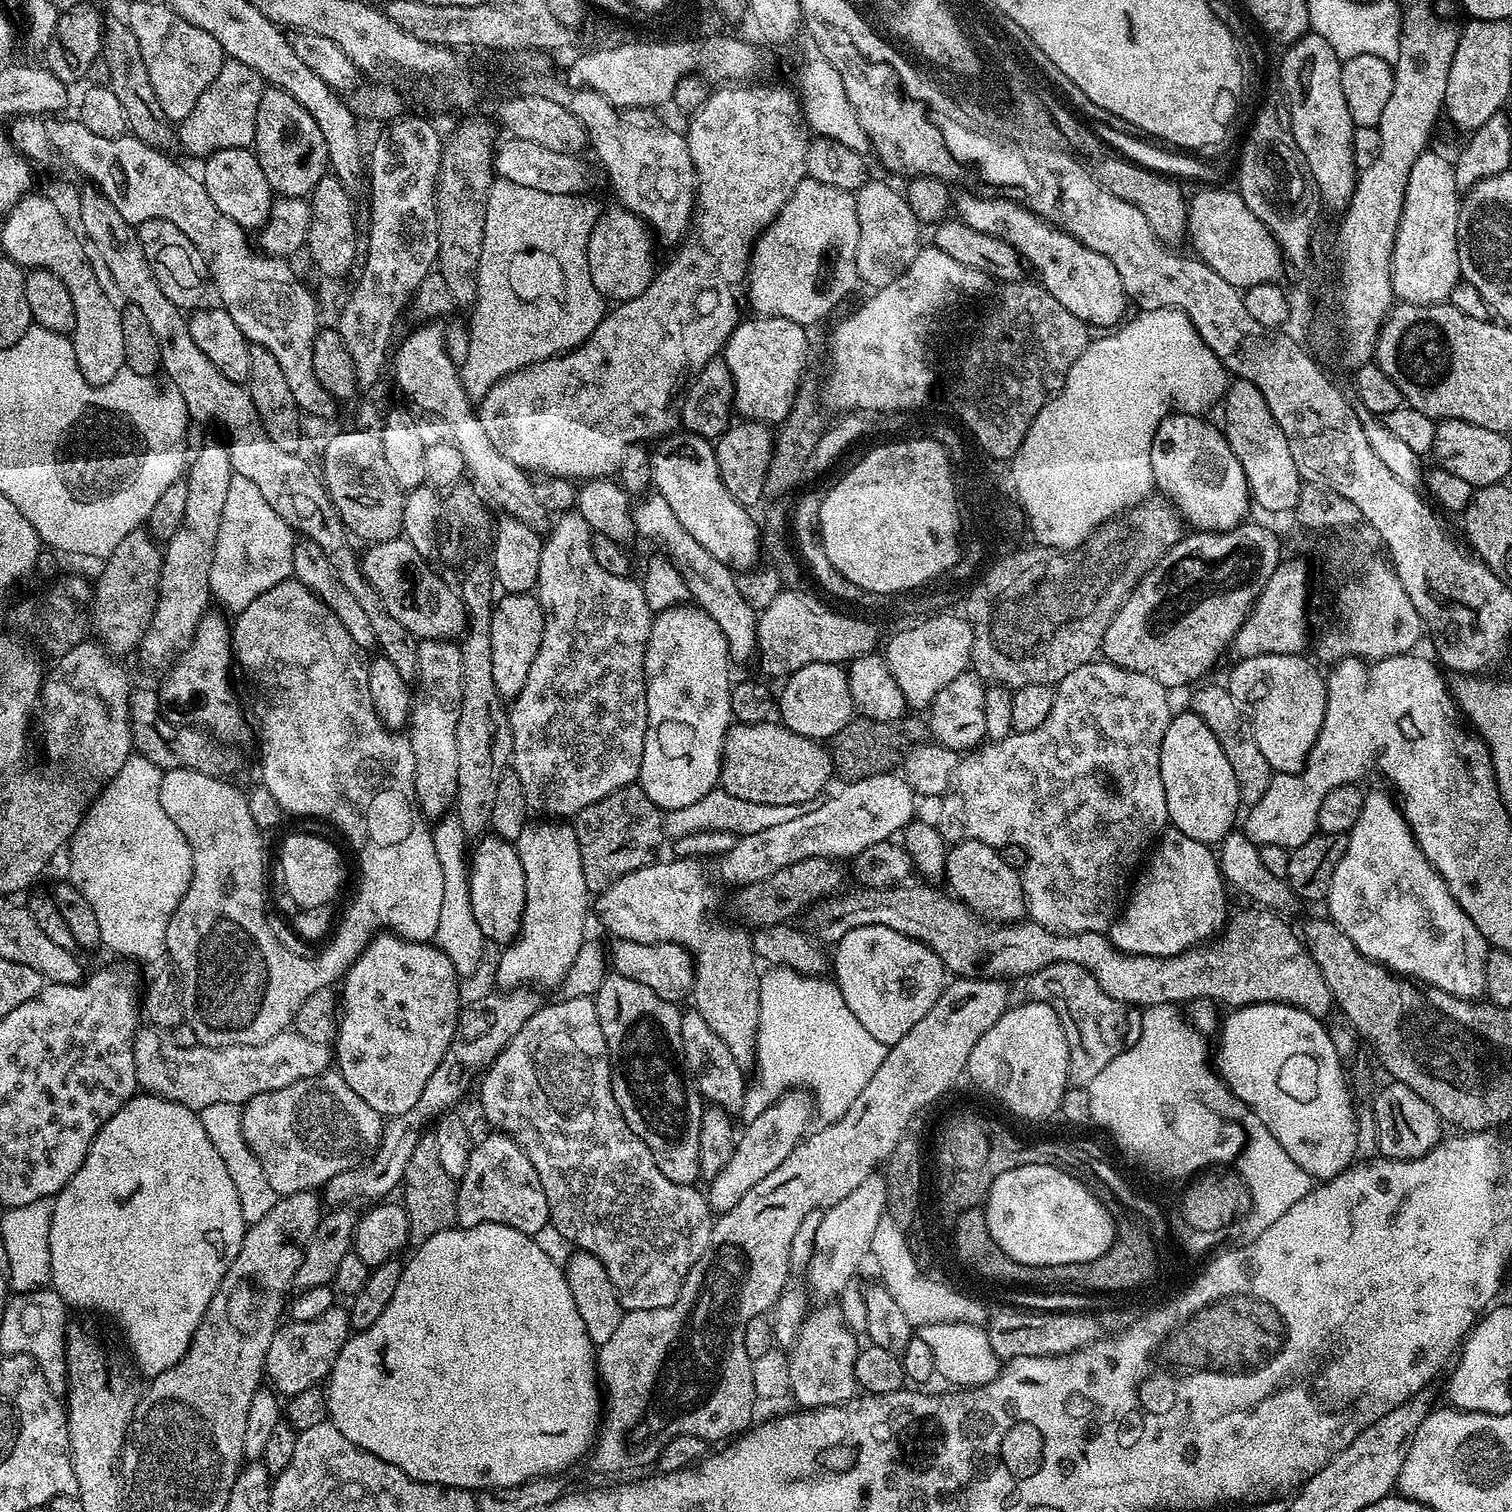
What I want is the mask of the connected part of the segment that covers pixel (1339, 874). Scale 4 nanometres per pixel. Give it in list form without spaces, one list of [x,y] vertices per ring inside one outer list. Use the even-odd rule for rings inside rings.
[[[1370,791],[1365,795],[1362,814],[1358,814],[1358,822],[1354,822],[1352,831],[1347,833],[1348,845],[1334,870],[1334,878],[1330,878],[1327,915],[1366,958],[1425,986],[1441,988],[1460,1000],[1475,1001],[1485,995],[1489,942],[1478,926],[1470,922],[1462,906],[1458,906],[1454,894],[1450,894],[1428,856],[1422,854],[1403,811],[1389,796],[1384,792]]]

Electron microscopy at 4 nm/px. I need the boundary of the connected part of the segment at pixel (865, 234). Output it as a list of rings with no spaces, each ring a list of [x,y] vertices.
[[[876,178],[869,179],[868,183],[856,189],[854,195],[856,197],[856,209],[858,210],[858,230],[860,231],[858,246],[855,250],[856,269],[861,281],[865,285],[869,284],[869,289],[885,288],[890,282],[894,282],[894,278],[901,276],[914,262],[916,255],[920,253],[922,225],[920,221],[914,218],[914,210],[910,210],[910,206],[904,201],[903,195],[897,189],[895,192],[890,185],[883,184]]]

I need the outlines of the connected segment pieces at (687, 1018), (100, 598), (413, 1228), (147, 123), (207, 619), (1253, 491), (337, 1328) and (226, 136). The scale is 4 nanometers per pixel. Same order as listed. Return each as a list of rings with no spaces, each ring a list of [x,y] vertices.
[[[695,1010],[685,1011],[680,1018],[682,1026],[682,1046],[681,1053],[684,1063],[688,1069],[688,1075],[701,1097],[709,1105],[723,1108],[729,1114],[736,1114],[736,1111],[744,1104],[744,1076],[745,1069],[734,1062],[734,1057],[730,1055],[730,1050],[710,1026],[706,1026],[706,1018]]]
[[[144,526],[130,530],[111,556],[103,561],[104,569],[100,577],[94,580],[91,627],[95,635],[96,632],[100,635],[99,643],[109,653],[120,654],[116,652],[128,652],[131,648],[133,651],[139,645],[156,612],[163,561],[161,541]]]
[[[421,1135],[419,1141],[414,1146],[414,1152],[410,1154],[410,1162],[406,1162],[406,1170],[402,1181],[402,1203],[408,1215],[408,1238],[413,1245],[425,1244],[434,1234],[442,1234],[446,1229],[456,1224],[456,1190],[457,1181],[442,1166],[438,1159],[438,1142],[435,1135]]]
[[[105,19],[102,24],[104,46],[102,55],[110,66],[110,82],[108,87],[114,90],[118,102],[122,102],[122,110],[126,110],[128,132],[152,148],[168,150],[174,144],[174,124],[158,104],[158,94],[154,94],[154,86],[150,86],[150,73],[146,70],[146,62],[142,62],[142,50],[138,50],[138,38],[128,28],[123,19]]]
[[[215,610],[209,611],[198,622],[198,630],[190,646],[167,669],[165,676],[168,677],[165,678],[164,685],[158,688],[159,697],[167,707],[169,704],[170,707],[177,708],[188,719],[185,721],[207,730],[221,741],[232,742],[239,734],[244,720],[240,717],[240,708],[236,705],[236,696],[228,681],[228,671],[231,668],[234,668],[234,653],[229,621],[224,621]]]
[[[1235,381],[1229,385],[1224,399],[1224,424],[1222,430],[1228,445],[1234,450],[1235,456],[1242,463],[1246,474],[1249,495],[1256,503],[1268,512],[1293,511],[1300,497],[1302,483],[1286,434],[1278,425],[1277,419],[1270,413],[1269,404],[1261,391],[1252,383]]]
[[[330,1306],[312,1320],[298,1320],[289,1325],[289,1328],[281,1327],[274,1334],[264,1363],[267,1383],[284,1398],[294,1397],[302,1394],[302,1390],[317,1387],[331,1373],[334,1362],[350,1335],[348,1310],[344,1306]]]
[[[231,58],[220,64],[218,78],[202,90],[194,110],[178,124],[178,144],[192,156],[207,158],[218,148],[246,148],[255,138],[255,115],[266,93],[266,82],[250,66]]]

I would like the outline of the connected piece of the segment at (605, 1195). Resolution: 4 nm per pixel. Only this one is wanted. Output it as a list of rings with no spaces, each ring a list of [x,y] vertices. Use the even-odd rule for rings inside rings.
[[[524,1032],[524,1052],[508,1056],[508,1068],[504,1068],[504,1055],[499,1052],[483,1073],[479,1081],[480,1108],[496,1127],[493,1129],[509,1136],[530,1158],[534,1170],[538,1170],[542,1190],[546,1190],[549,1217],[573,1249],[592,1252],[602,1262],[609,1282],[616,1288],[621,1309],[659,1310],[680,1297],[686,1274],[706,1254],[714,1212],[699,1187],[670,1182],[658,1170],[646,1142],[622,1118],[614,1094],[606,1095],[598,1080],[611,1072],[609,1054],[606,1038],[596,1040],[596,1032]],[[546,1042],[552,1048],[562,1048],[566,1092],[570,1092],[574,1104],[570,1118],[560,1118],[554,1112],[554,1124],[542,1124],[546,1130],[532,1132],[530,1122],[532,1112],[536,1112],[538,1086],[530,1062],[548,1060],[544,1058]]]

